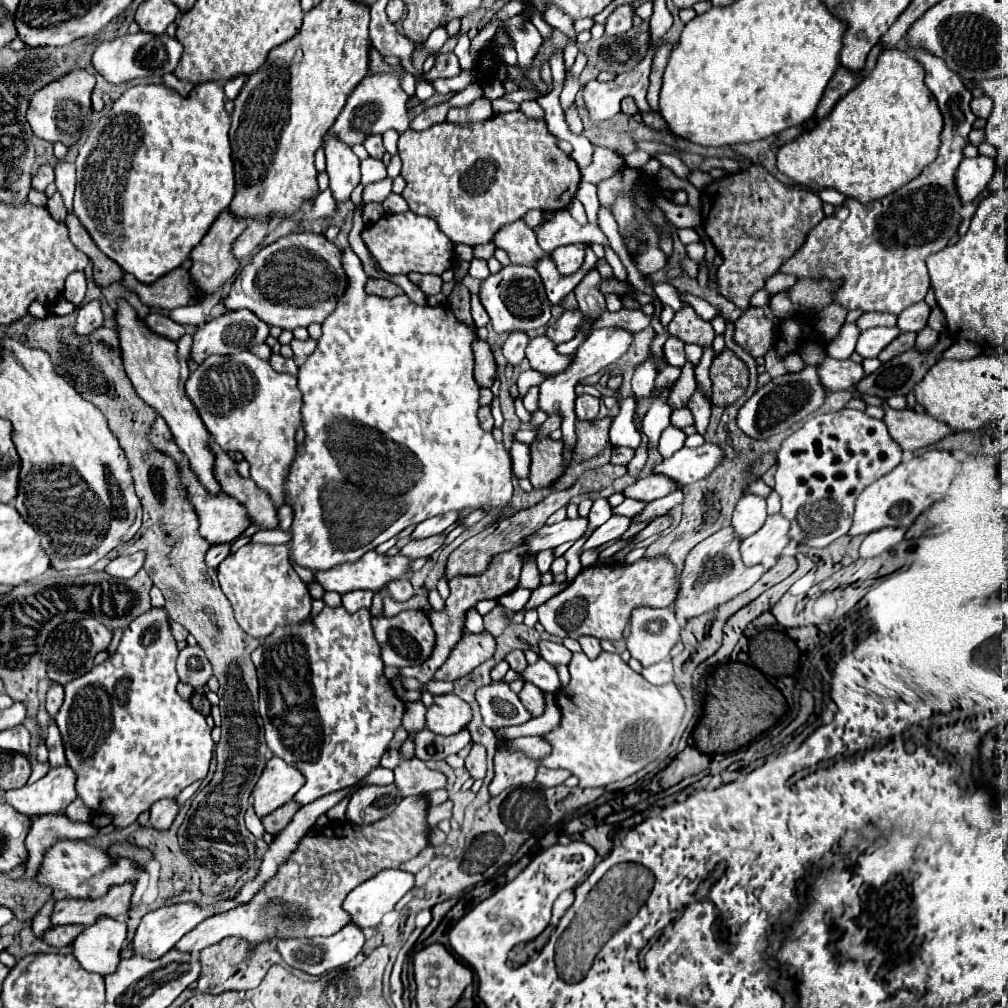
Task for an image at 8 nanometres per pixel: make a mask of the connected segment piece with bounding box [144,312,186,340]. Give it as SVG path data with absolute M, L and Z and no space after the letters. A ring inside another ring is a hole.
M156 312L148 314L148 316L144 318L144 324L146 324L154 334L166 336L166 338L170 338L170 340L178 340L180 336L186 334L184 326L180 326L180 324L176 324L174 320L170 320L168 316L162 316L162 314L156 314Z

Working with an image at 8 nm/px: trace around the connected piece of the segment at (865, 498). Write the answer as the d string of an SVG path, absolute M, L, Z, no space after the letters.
M928 450L922 456L912 458L910 462L904 462L896 466L892 472L884 474L880 480L870 484L856 500L856 512L854 522L850 528L850 536L856 534L870 534L874 530L886 528L886 526L912 526L914 520L928 510L934 502L940 502L946 498L948 488L954 480L956 470L962 466L962 462L948 450Z

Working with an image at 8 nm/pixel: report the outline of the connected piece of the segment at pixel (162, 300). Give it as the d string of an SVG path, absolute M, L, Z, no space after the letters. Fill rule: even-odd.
M176 268L164 274L154 284L142 284L134 276L124 272L122 284L128 292L136 292L146 306L164 308L164 310L186 306L190 302L190 296L198 292L198 288L194 288L192 284L188 270L184 268Z

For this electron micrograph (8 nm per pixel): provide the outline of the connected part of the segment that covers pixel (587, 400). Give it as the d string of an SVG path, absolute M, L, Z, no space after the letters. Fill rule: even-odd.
M582 394L576 398L576 418L578 420L594 420L598 416L600 400L588 394Z

